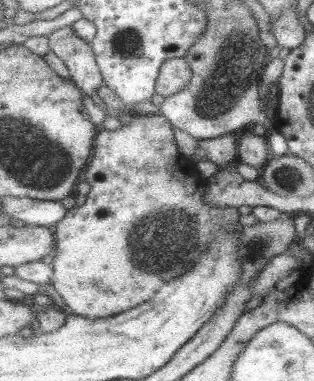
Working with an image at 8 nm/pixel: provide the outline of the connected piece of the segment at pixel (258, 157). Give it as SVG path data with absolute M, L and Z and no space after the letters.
M252 127L246 128L239 134L240 161L262 172L273 159L268 135L258 136Z

